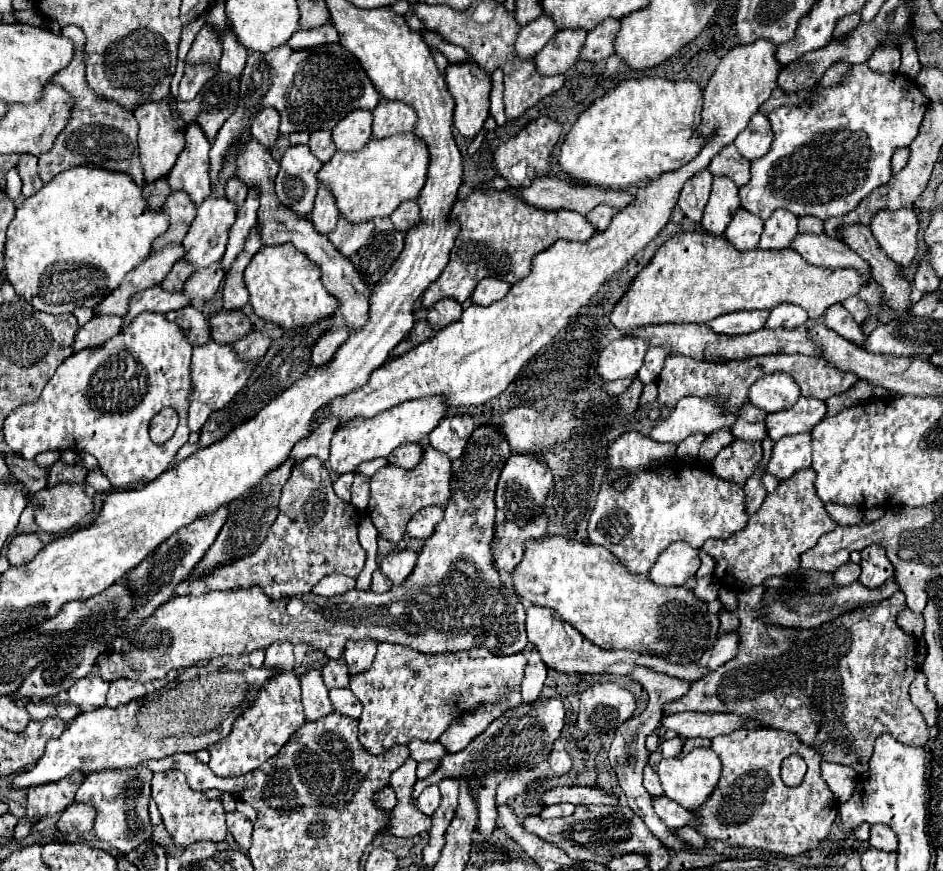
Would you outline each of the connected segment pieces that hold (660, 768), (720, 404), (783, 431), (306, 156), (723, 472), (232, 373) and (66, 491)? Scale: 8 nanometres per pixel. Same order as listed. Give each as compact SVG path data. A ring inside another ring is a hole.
M693 749L685 757L661 759L661 763L657 765L657 773L659 773L659 779L661 779L663 791L669 799L677 801L685 809L695 809L715 789L719 775L721 775L721 763L719 763L719 757L715 755L713 749Z
M689 395L677 403L671 415L667 415L657 427L653 427L649 437L655 441L679 443L693 433L709 435L719 427L729 429L741 415L741 411L743 405L737 407L735 411L729 411L727 399L721 399L719 395L709 395L707 399Z
M801 397L791 409L767 415L767 433L773 441L779 441L787 435L811 433L813 427L825 419L825 415L827 407L823 401L813 397Z
M291 145L279 163L279 173L275 179L275 191L281 203L287 203L297 215L309 217L315 193L317 193L317 171L321 161L309 151L307 145Z
M735 439L731 445L723 447L719 455L711 461L711 471L725 481L743 485L763 461L761 443Z
M209 341L207 345L193 347L193 361L191 361L191 395L189 395L189 413L187 413L187 425L191 431L199 431L207 417L225 407L243 387L247 381L251 369L255 363L243 363L235 357L235 351L231 345L219 345L215 341Z
M59 483L55 487L43 489L33 495L33 511L35 511L35 523L41 531L47 533L65 533L77 527L85 517L93 513L93 499L85 493L83 485L77 483Z

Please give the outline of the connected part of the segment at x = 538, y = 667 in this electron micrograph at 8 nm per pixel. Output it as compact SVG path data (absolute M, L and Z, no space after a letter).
M527 647L525 657L527 657L527 665L525 665L525 679L521 685L521 695L525 703L535 703L541 695L547 667L541 663L539 653L533 651L533 647Z

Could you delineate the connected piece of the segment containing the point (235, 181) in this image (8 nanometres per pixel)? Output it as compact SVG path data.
M231 177L227 183L225 183L225 195L227 199L231 199L231 203L235 203L235 207L239 209L245 201L245 195L247 195L247 187L239 181L239 177Z

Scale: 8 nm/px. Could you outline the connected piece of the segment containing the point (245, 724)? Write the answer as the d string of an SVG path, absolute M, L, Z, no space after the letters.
M293 671L279 673L259 689L255 701L243 709L243 713L233 721L233 729L227 737L211 745L207 751L211 755L209 767L219 777L239 777L271 759L287 739L305 723L301 707L301 687Z

